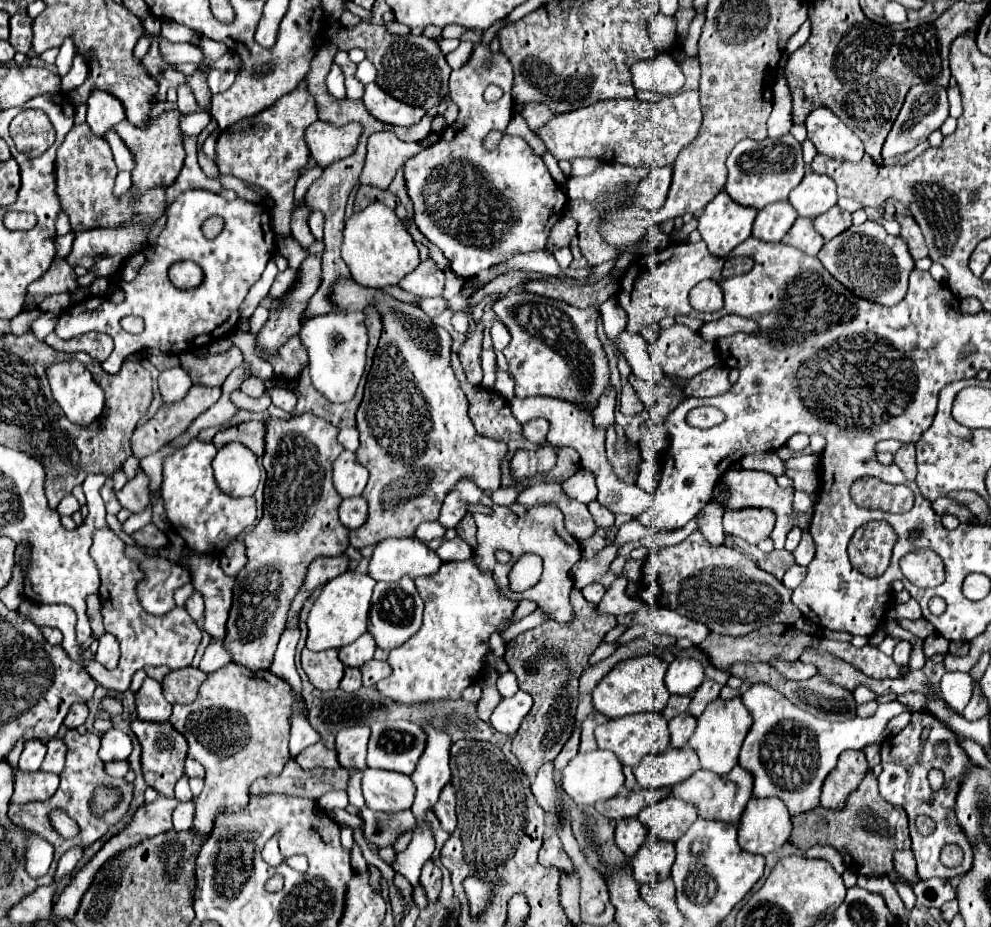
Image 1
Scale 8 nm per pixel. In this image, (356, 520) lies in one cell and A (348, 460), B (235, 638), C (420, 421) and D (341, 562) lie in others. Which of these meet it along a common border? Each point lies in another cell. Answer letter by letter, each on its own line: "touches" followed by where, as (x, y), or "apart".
A: touches (351, 498)
B: touches (339, 518)
C: touches (367, 514)
D: apart

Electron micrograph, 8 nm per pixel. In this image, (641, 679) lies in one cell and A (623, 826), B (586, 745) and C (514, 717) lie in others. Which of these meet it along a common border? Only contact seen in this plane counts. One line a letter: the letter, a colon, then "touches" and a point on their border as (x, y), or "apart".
A: apart
B: touches (602, 713)
C: apart

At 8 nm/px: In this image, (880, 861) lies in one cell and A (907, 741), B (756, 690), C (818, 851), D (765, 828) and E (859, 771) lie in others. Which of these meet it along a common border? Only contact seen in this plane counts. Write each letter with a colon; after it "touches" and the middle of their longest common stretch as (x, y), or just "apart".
A: touches (896, 806)
B: touches (805, 811)
C: touches (833, 847)
D: touches (791, 828)
E: touches (846, 797)

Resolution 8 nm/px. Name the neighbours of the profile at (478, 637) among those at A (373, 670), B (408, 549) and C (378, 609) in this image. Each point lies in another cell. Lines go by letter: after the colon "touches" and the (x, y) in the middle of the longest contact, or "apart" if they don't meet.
A: touches (388, 675)
B: touches (429, 575)
C: touches (422, 616)

